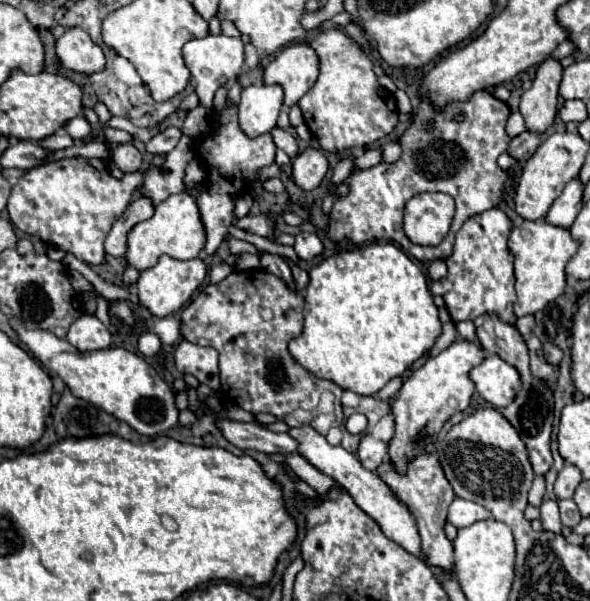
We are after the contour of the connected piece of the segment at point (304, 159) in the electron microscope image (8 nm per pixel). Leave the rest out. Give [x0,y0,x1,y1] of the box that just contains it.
[293,147,329,191]

